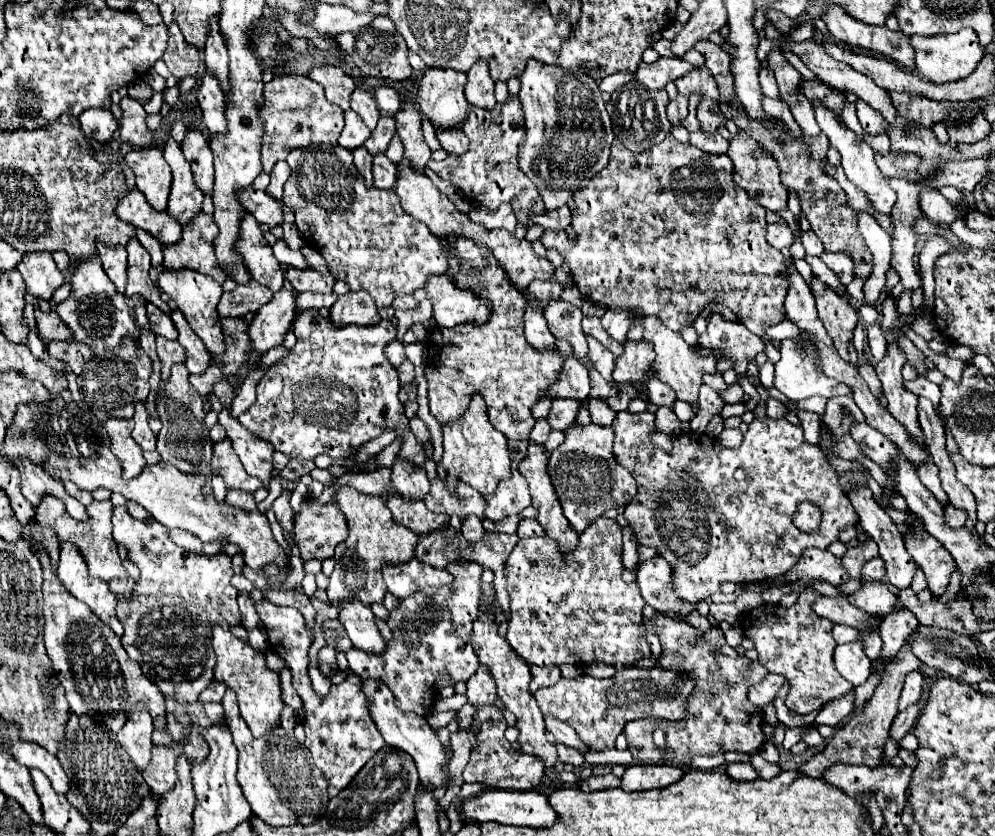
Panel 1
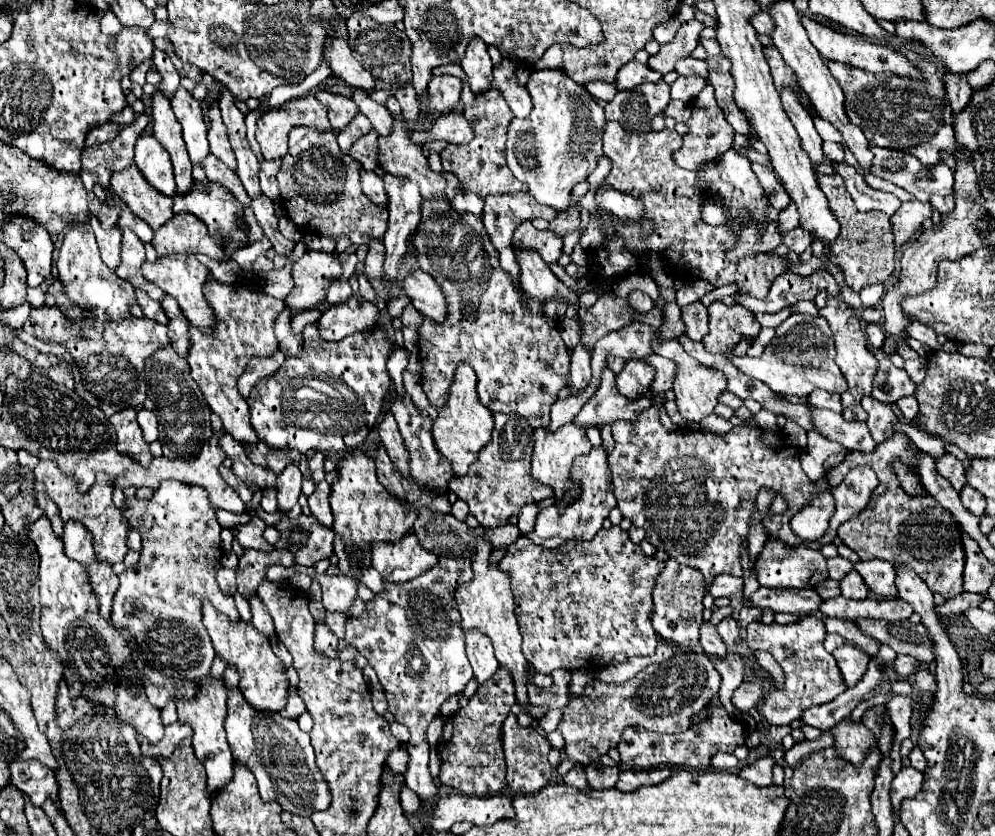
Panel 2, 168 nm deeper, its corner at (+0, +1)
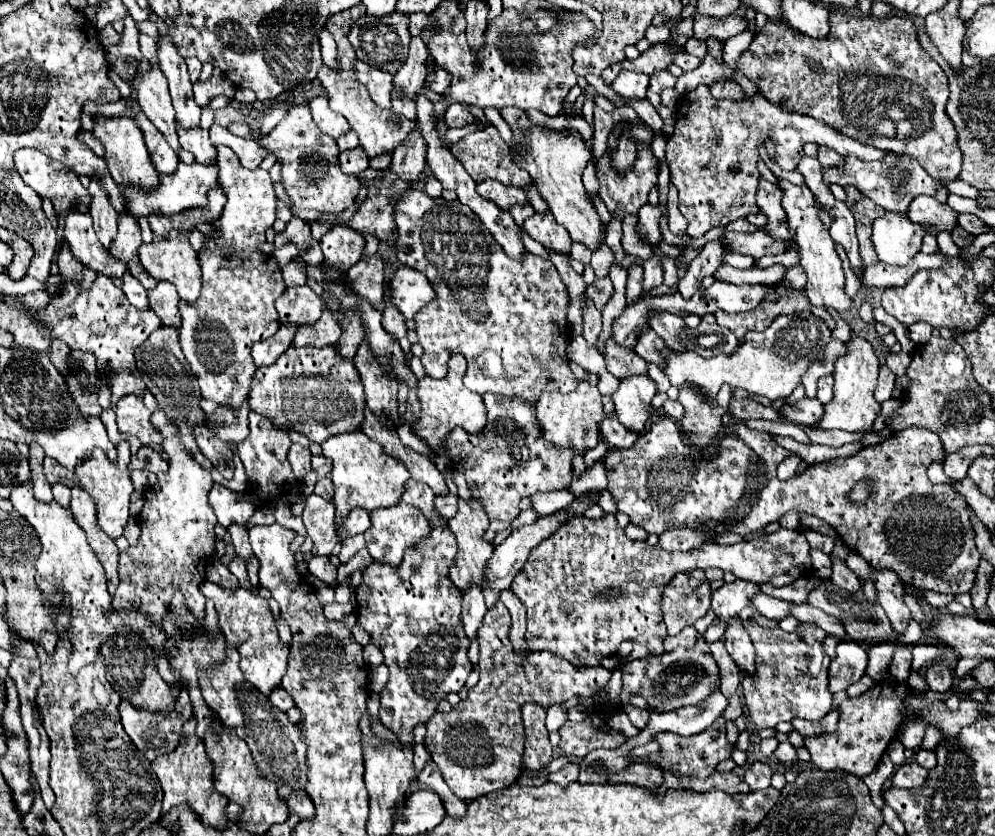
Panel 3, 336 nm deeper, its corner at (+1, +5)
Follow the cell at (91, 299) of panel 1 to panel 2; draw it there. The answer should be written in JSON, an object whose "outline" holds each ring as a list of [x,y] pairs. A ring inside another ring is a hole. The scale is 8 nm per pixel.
{"outline":[[[72,225],[66,231],[56,267],[70,301],[78,303],[82,309],[92,309],[96,313],[96,327],[104,327],[104,319],[108,315],[114,321],[122,319],[122,313],[128,313],[128,303],[136,301],[134,287],[102,263],[94,233],[88,229],[88,225]],[[106,299],[110,299],[110,309],[106,307]]]}

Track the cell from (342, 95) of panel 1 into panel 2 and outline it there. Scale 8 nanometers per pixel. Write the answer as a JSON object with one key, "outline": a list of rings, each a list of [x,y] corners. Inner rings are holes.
{"outline":[[[318,91],[316,99],[328,107],[328,119],[334,133],[342,131],[342,127],[346,127],[346,123],[350,123],[350,119],[354,119],[354,115],[358,113],[358,107],[350,97]]]}

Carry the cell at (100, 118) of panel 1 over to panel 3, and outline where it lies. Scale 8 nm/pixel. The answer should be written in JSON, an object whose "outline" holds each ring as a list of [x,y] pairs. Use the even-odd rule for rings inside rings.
{"outline":[[[81,130],[79,133],[79,140],[83,141],[97,157],[101,157],[103,155],[103,145],[99,143],[99,139],[93,135],[93,131],[84,131]]]}

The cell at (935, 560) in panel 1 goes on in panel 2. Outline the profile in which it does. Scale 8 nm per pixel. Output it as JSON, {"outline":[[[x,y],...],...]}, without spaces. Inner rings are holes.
{"outline":[[[894,433],[884,443],[876,445],[872,453],[848,453],[842,465],[836,465],[826,471],[826,481],[832,487],[840,485],[846,473],[858,465],[870,465],[878,473],[880,481],[878,489],[870,499],[868,509],[862,511],[858,517],[850,519],[848,523],[840,525],[838,537],[846,547],[856,551],[862,561],[884,559],[896,565],[906,565],[914,569],[920,579],[924,579],[932,593],[940,593],[944,599],[952,599],[962,593],[962,567],[966,559],[962,555],[960,523],[954,519],[954,515],[950,515],[950,511],[938,505],[932,495],[908,495],[906,491],[902,491],[902,485],[898,483],[898,477],[890,467],[894,459],[900,459],[902,463],[906,463],[906,467],[910,467],[912,473],[916,473],[918,451],[920,449],[906,433]]]}

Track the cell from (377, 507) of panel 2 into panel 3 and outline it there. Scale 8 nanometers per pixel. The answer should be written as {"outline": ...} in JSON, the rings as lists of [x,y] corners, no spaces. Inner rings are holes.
{"outline":[[[343,433],[327,439],[321,443],[323,455],[333,461],[333,505],[335,505],[335,525],[343,527],[345,517],[355,509],[361,507],[365,511],[375,511],[381,507],[393,507],[401,501],[401,491],[405,491],[405,479],[409,479],[409,471],[397,459],[389,459],[379,447],[377,441],[369,439],[365,433]]]}

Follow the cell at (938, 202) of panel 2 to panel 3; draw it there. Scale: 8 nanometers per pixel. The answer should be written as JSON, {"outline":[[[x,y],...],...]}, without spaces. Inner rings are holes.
{"outline":[[[889,155],[889,159],[881,159],[881,163],[861,163],[859,159],[849,157],[845,159],[845,167],[825,169],[825,183],[831,185],[833,181],[842,187],[845,185],[857,187],[865,197],[873,199],[883,209],[893,209],[893,211],[907,211],[911,199],[917,195],[931,195],[939,203],[947,201],[945,195],[947,189],[941,187],[941,183],[933,179],[925,169],[921,169],[921,165],[915,159],[905,159],[905,155]]]}

